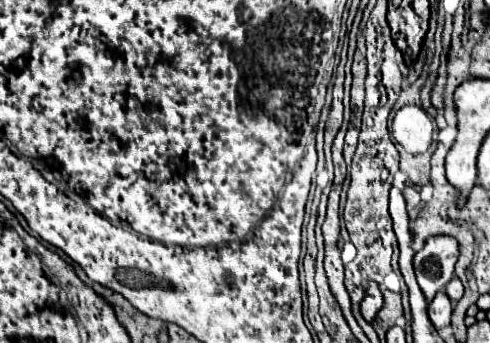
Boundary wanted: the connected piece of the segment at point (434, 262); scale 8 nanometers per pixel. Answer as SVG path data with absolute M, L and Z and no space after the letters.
M430 236L422 250L414 256L414 270L418 284L430 302L436 292L454 278L454 266L460 256L460 244L454 236Z

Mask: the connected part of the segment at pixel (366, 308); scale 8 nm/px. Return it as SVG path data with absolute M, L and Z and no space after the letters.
M368 282L366 298L362 300L362 306L360 306L362 316L364 316L368 322L372 322L372 320L374 320L374 316L378 314L378 310L382 308L382 304L384 304L382 290L378 288L378 284L376 284L376 282Z

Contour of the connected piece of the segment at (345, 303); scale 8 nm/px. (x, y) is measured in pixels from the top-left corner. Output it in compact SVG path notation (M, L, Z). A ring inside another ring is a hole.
M326 250L324 268L326 268L328 282L330 282L330 290L336 296L344 316L352 314L352 310L350 310L350 296L348 296L346 286L344 286L344 264L340 260L340 250Z

